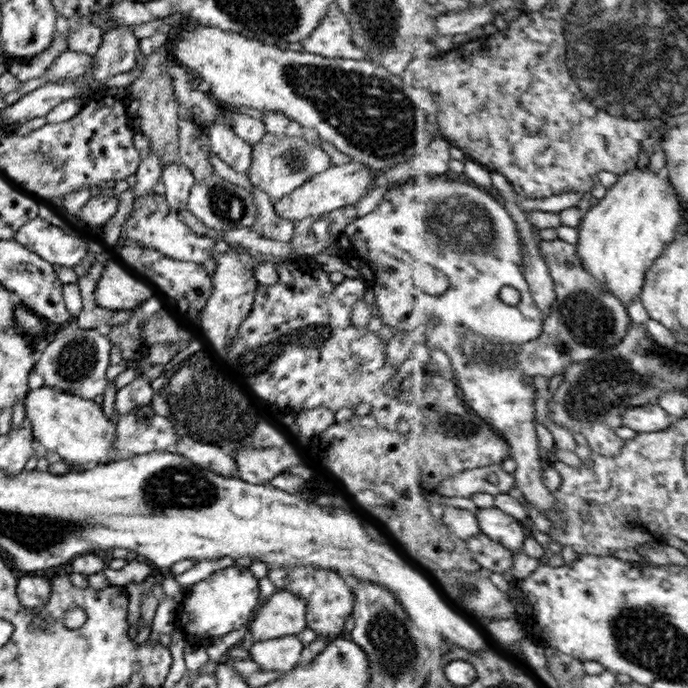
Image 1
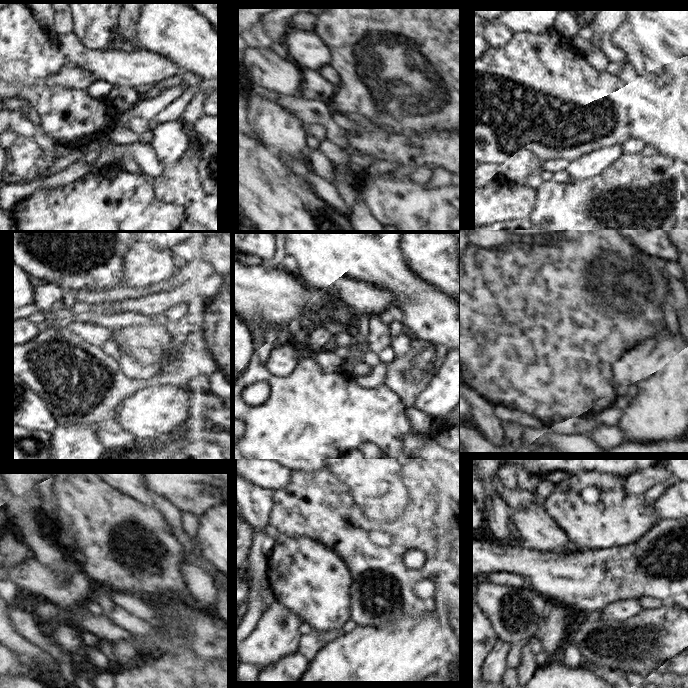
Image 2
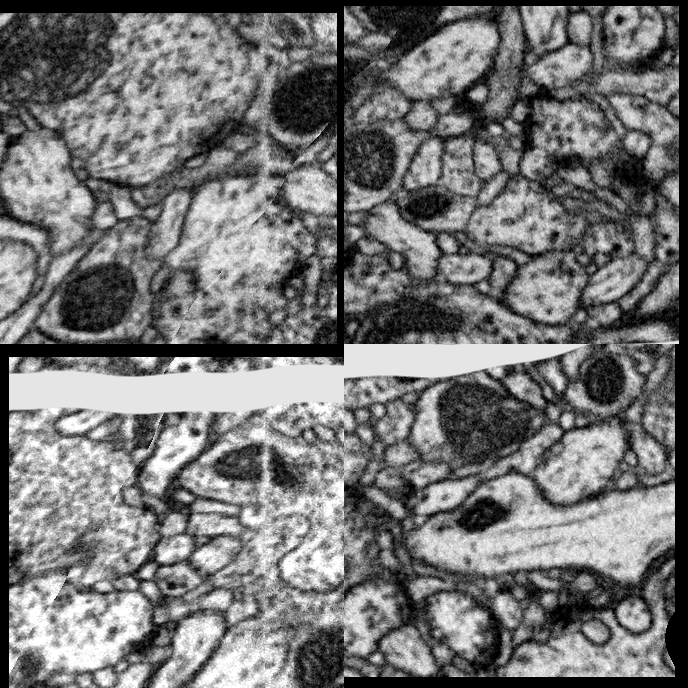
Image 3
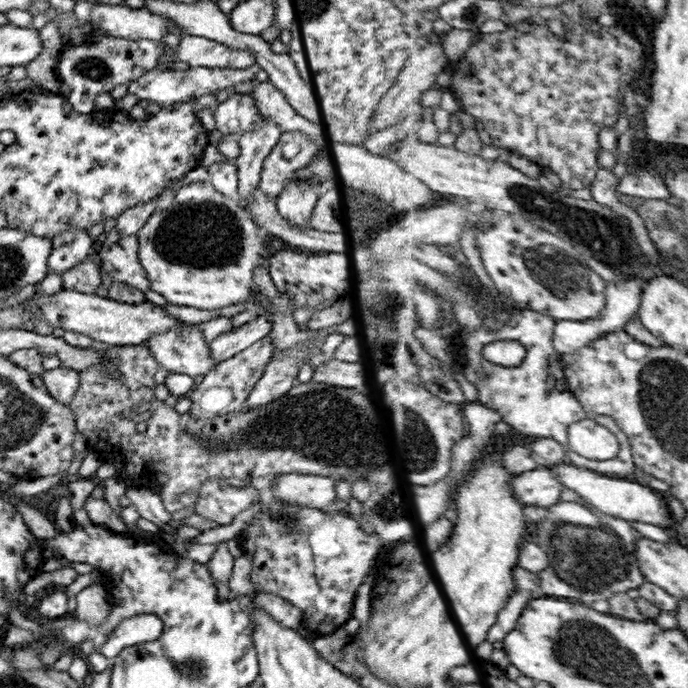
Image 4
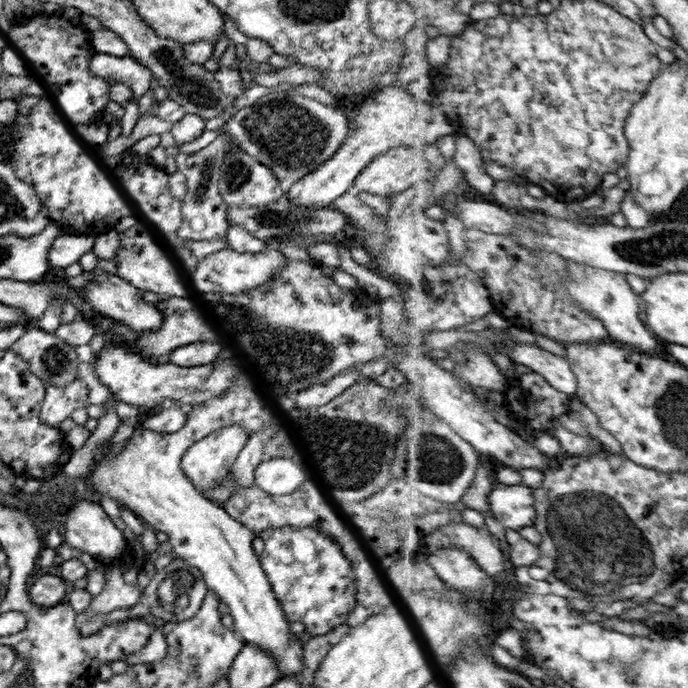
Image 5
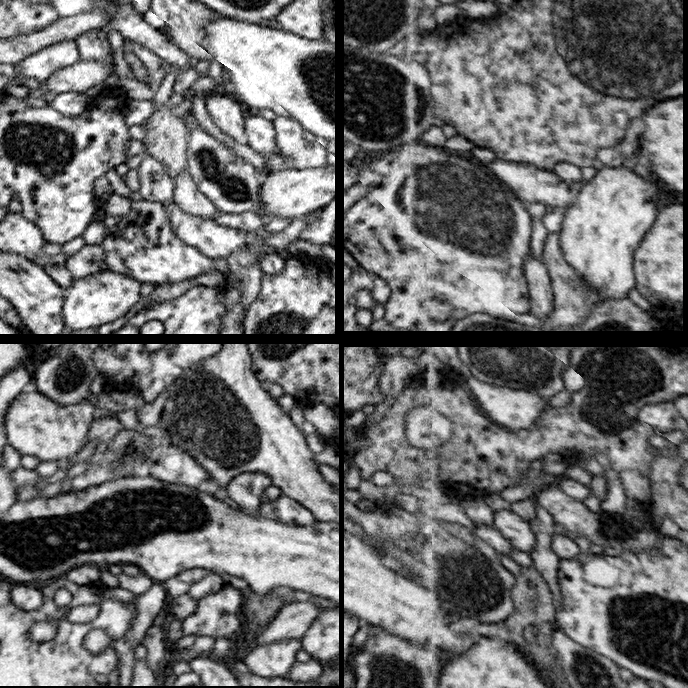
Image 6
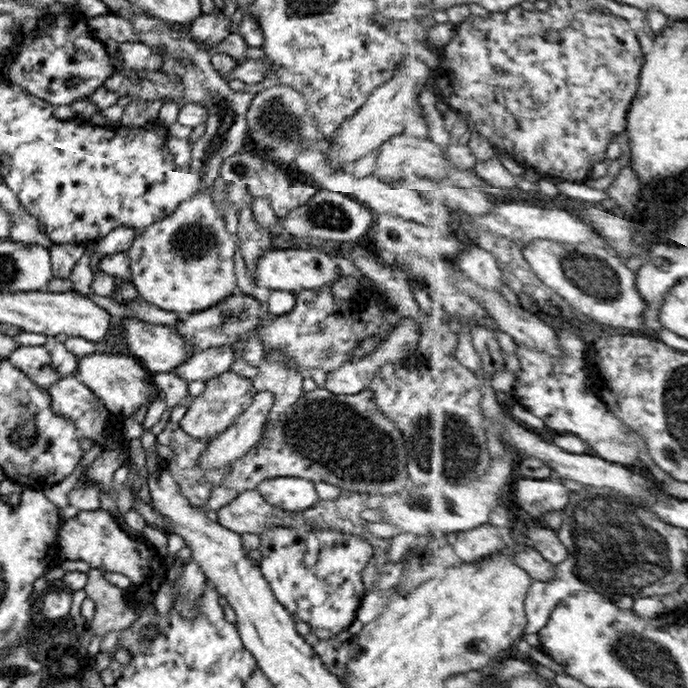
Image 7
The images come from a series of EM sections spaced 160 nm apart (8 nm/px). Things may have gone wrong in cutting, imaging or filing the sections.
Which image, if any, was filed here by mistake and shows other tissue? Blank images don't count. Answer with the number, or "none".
none

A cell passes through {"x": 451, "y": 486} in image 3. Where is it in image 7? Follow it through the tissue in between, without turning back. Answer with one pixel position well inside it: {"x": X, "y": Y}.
{"x": 293, "y": 495}

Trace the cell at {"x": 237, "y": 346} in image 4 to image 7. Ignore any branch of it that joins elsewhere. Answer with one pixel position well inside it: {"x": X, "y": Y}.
{"x": 203, "y": 365}

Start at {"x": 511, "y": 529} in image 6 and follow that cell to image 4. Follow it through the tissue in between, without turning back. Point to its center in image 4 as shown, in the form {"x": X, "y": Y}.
{"x": 540, "y": 488}

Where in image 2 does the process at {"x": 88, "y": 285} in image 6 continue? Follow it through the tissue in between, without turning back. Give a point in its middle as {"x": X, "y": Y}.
{"x": 618, "y": 519}

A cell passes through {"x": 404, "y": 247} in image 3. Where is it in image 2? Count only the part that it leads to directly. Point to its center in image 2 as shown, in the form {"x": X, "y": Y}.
{"x": 74, "y": 452}

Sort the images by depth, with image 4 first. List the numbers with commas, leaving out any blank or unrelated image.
4, 7, 5, 2, 3, 1, 6

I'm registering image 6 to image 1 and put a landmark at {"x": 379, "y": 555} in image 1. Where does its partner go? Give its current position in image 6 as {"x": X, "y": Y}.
{"x": 374, "y": 579}

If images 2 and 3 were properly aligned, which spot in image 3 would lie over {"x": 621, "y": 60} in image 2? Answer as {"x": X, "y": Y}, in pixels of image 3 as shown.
{"x": 284, "y": 287}

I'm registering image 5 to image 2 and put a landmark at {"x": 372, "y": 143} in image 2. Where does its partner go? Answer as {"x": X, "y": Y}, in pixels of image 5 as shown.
{"x": 570, "y": 609}

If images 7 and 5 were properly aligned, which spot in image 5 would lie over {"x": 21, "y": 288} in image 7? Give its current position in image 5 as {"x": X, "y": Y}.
{"x": 21, "y": 276}

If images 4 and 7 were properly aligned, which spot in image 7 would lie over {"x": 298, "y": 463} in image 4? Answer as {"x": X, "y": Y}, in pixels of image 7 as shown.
{"x": 297, "y": 470}

